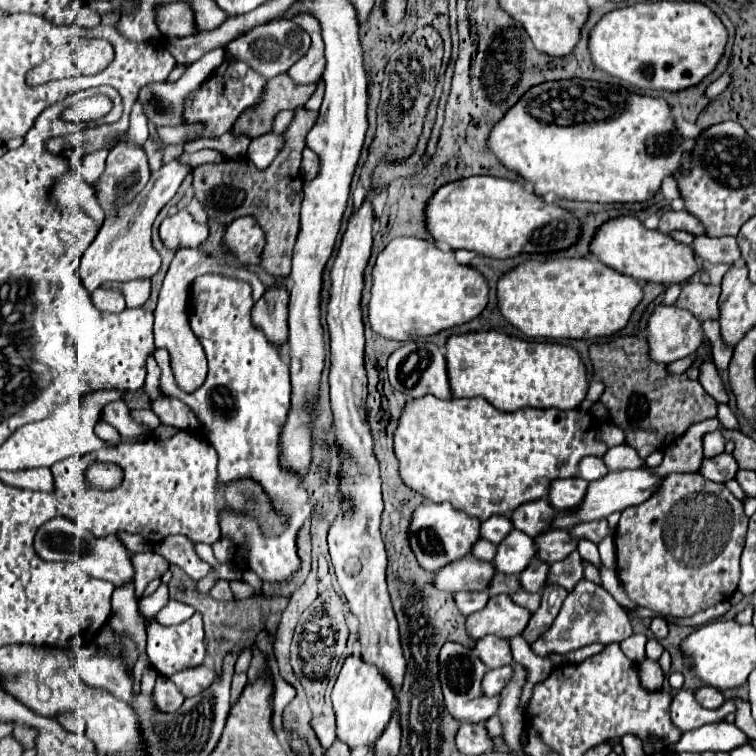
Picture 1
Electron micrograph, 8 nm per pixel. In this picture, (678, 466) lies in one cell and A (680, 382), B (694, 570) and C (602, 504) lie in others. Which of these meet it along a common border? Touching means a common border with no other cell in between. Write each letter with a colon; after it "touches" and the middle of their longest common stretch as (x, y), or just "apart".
A: touches (687, 430)
B: touches (682, 473)
C: touches (657, 473)

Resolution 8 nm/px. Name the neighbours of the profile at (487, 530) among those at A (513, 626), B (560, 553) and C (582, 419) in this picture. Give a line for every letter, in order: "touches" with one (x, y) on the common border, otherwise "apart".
A: apart
B: apart
C: touches (494, 515)

